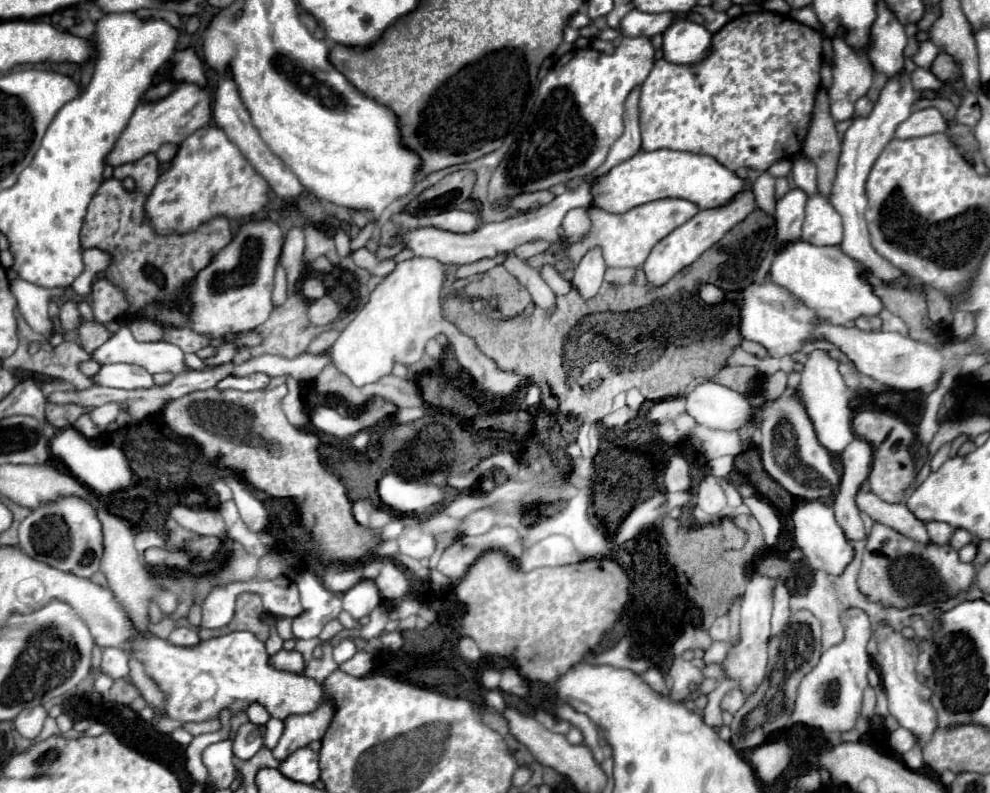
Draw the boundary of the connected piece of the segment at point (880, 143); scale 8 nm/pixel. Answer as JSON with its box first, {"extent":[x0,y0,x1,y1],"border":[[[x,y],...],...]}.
{"extent":[829,71,917,283],"border":[[[901,71],[895,77],[889,77],[889,81],[883,85],[883,89],[879,93],[879,99],[877,99],[873,111],[867,117],[857,117],[855,123],[845,133],[843,147],[841,147],[841,157],[839,157],[837,179],[833,183],[833,191],[831,191],[831,199],[829,199],[831,205],[835,207],[835,211],[843,217],[845,233],[843,233],[841,251],[847,253],[849,257],[853,257],[855,261],[863,263],[865,267],[869,267],[873,271],[873,275],[879,277],[883,283],[893,283],[899,277],[903,277],[905,273],[901,269],[897,269],[895,265],[891,265],[887,259],[879,257],[875,253],[875,249],[871,247],[867,221],[865,221],[865,207],[867,207],[865,181],[867,181],[867,175],[869,175],[875,159],[879,157],[879,153],[895,137],[895,131],[897,131],[899,123],[903,123],[911,115],[915,99],[917,99],[917,91],[913,89],[907,71]]]}

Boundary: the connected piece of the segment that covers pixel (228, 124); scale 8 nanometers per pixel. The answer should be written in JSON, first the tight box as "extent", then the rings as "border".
{"extent":[213,77,305,201],"border":[[[221,77],[221,81],[215,87],[215,107],[213,107],[213,119],[217,123],[219,129],[223,129],[227,133],[227,137],[239,147],[239,151],[251,161],[253,169],[269,183],[269,187],[275,191],[275,195],[279,199],[287,199],[291,197],[293,201],[305,191],[303,185],[299,185],[299,179],[291,173],[291,169],[279,159],[275,157],[275,153],[271,153],[271,149],[263,143],[263,139],[259,137],[259,131],[253,127],[251,117],[239,97],[239,91],[235,87],[235,83],[229,77]]]}

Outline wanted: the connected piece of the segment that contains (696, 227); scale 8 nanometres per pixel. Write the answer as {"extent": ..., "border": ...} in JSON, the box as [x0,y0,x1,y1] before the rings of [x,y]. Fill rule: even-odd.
{"extent":[643,189,757,287],"border":[[[743,189],[729,203],[725,203],[721,207],[701,209],[701,213],[697,213],[693,219],[689,219],[687,223],[677,227],[673,233],[669,233],[665,239],[661,239],[655,245],[655,249],[651,251],[651,255],[647,257],[647,261],[643,265],[649,285],[655,287],[655,285],[663,285],[663,281],[669,281],[675,273],[679,273],[683,267],[691,265],[701,253],[705,253],[711,245],[715,245],[729,229],[733,229],[737,223],[741,223],[755,209],[757,209],[757,203],[755,203],[755,193],[751,189]]]}

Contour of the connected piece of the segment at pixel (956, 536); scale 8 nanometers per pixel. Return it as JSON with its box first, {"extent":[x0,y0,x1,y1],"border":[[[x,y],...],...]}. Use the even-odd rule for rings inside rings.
{"extent":[949,529,973,551],"border":[[[957,529],[957,531],[953,533],[953,537],[951,537],[951,543],[949,543],[949,545],[951,545],[953,549],[957,549],[957,551],[959,551],[961,547],[965,547],[965,545],[967,545],[967,543],[971,543],[971,541],[973,541],[973,535],[971,535],[971,533],[967,533],[965,529]]]}

